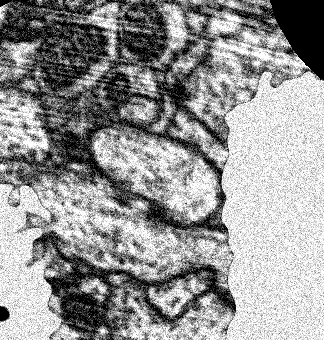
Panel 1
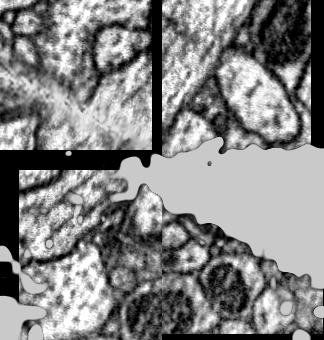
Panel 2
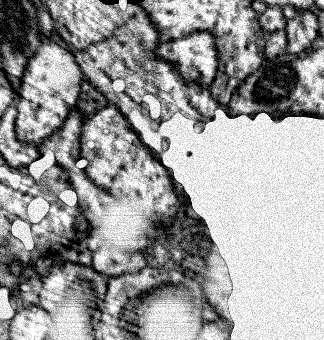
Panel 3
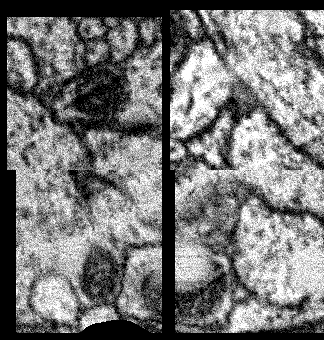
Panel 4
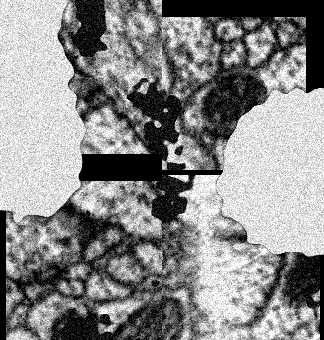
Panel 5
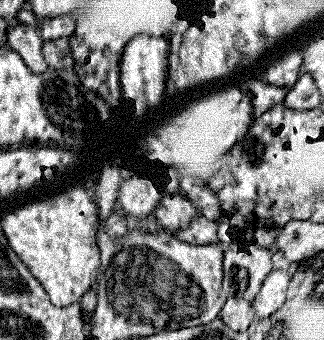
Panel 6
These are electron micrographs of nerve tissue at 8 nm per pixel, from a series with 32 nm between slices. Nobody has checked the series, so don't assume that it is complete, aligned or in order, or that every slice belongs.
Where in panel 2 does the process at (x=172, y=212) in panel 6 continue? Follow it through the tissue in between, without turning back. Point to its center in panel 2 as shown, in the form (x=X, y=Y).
(x=169, y=238)

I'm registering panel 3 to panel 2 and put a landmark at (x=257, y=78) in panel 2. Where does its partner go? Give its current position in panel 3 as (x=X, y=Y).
(x=44, y=76)

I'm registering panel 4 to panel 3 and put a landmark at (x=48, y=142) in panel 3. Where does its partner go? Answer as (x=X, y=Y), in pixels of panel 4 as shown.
(x=198, y=142)

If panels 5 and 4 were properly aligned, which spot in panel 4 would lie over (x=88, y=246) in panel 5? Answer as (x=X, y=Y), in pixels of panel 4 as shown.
(x=96, y=206)

